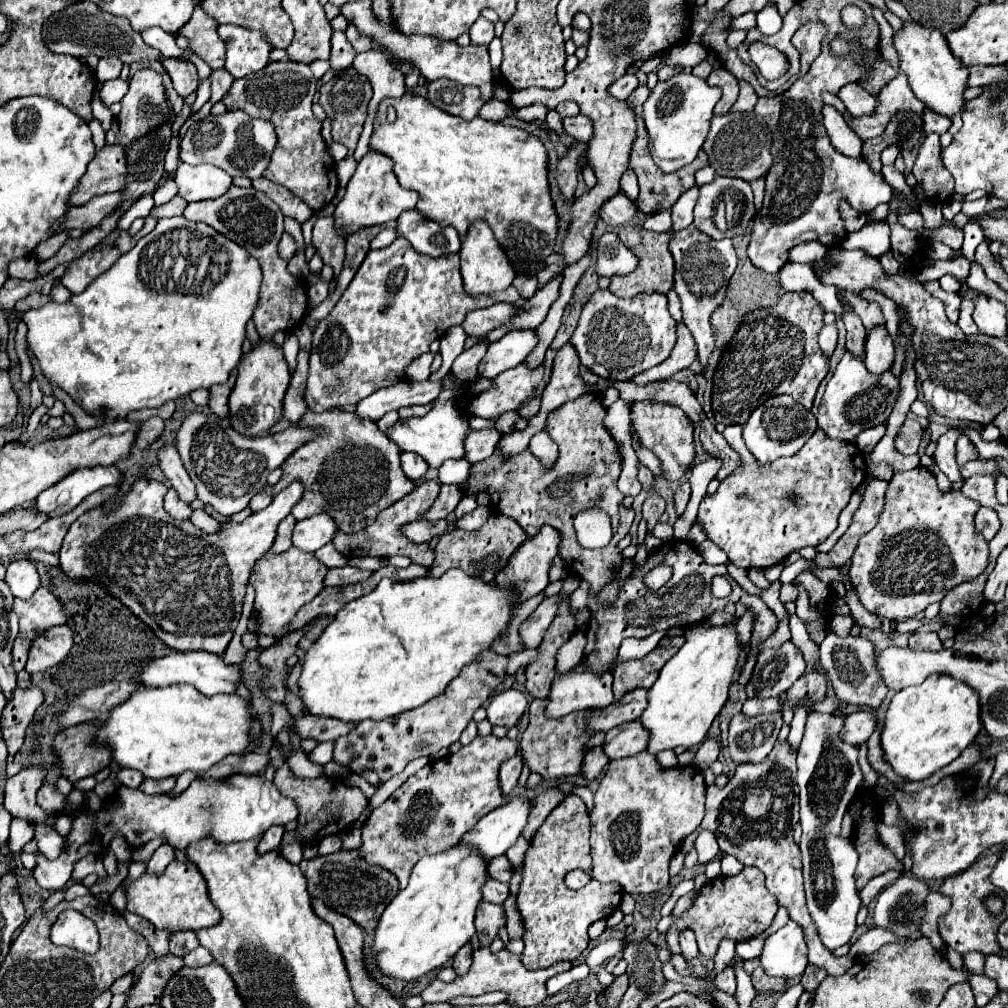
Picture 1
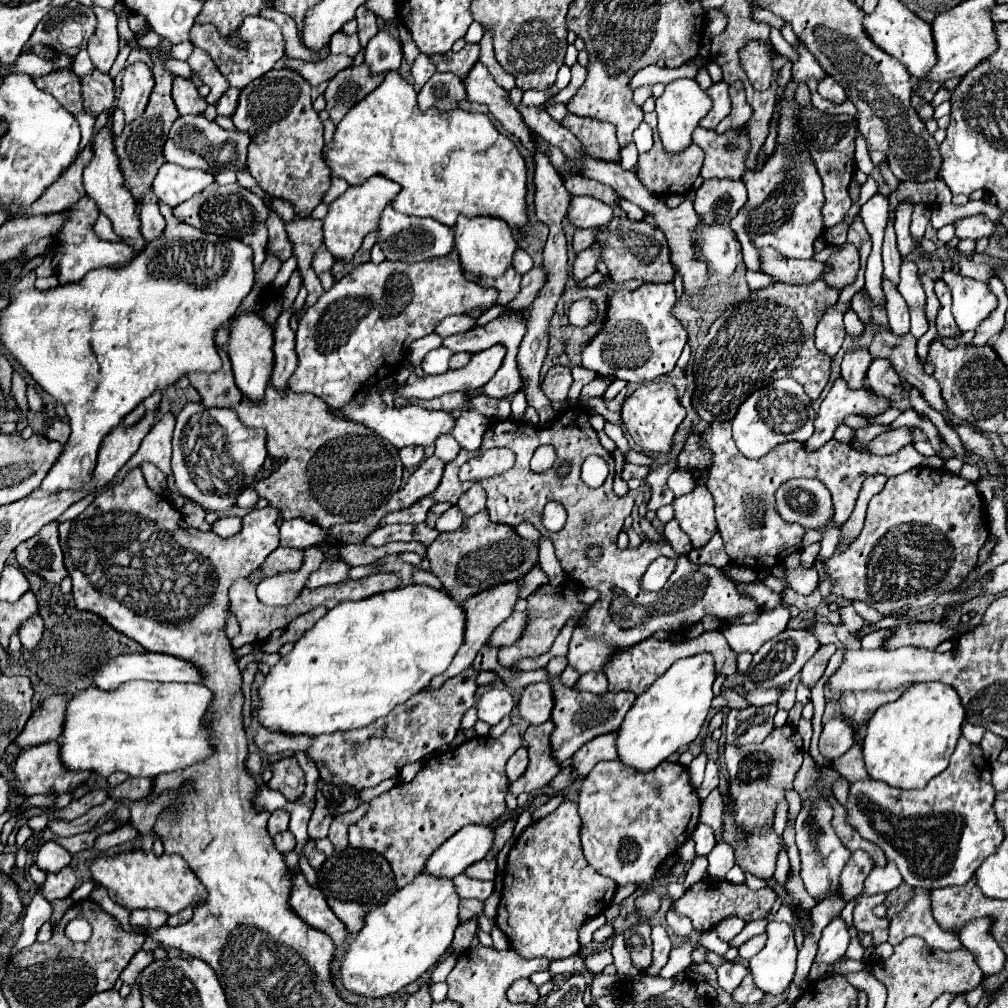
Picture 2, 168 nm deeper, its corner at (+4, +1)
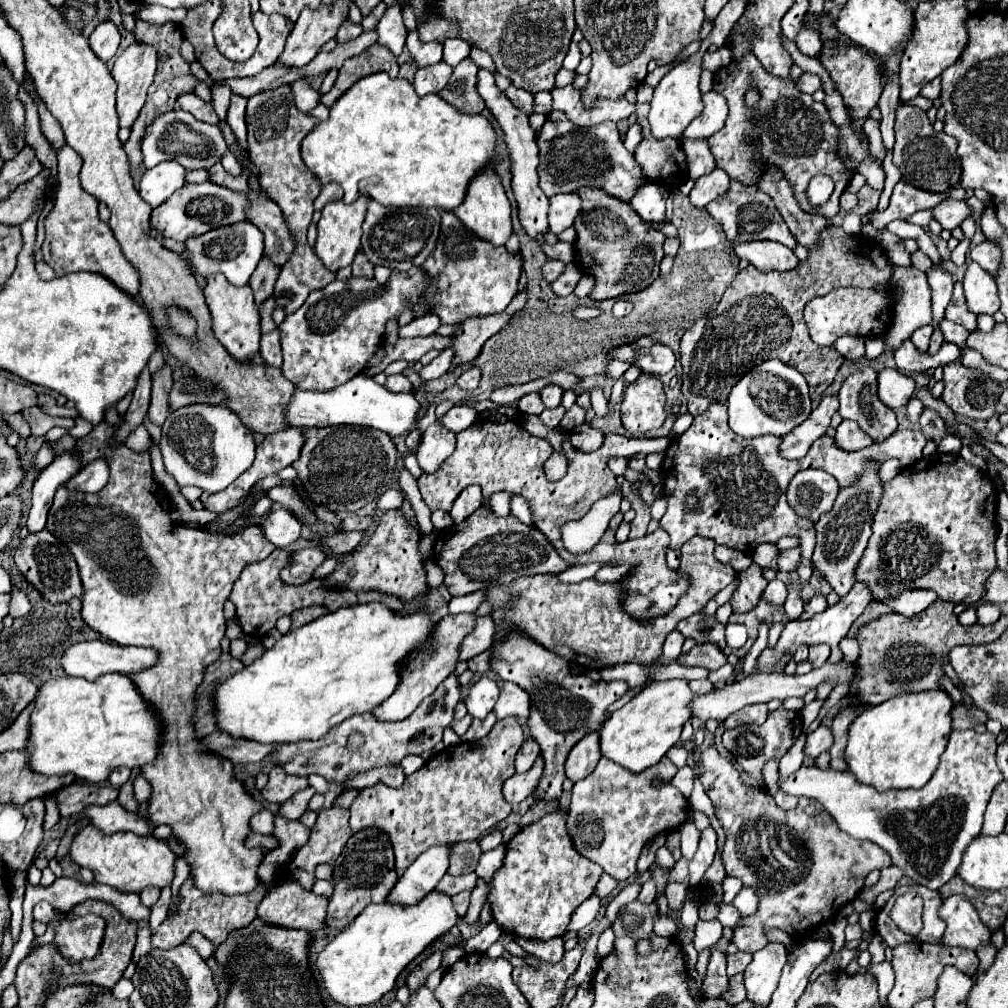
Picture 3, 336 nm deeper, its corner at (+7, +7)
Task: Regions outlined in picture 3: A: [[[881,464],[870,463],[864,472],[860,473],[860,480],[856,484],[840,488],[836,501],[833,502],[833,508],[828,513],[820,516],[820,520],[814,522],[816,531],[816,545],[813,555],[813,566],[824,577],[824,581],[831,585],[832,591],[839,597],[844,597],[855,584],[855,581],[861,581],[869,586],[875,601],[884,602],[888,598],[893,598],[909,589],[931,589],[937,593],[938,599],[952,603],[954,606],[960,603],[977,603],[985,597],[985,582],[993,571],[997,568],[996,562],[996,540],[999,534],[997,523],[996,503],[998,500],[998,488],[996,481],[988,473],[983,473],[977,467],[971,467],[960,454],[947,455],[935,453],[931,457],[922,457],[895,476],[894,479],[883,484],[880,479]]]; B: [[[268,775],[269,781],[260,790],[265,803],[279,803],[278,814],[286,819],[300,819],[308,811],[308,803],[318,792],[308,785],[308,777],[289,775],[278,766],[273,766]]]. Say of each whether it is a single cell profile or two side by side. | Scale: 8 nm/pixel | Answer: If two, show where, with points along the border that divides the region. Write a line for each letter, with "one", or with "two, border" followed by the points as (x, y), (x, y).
A: two, border (884, 484), (872, 520), (871, 533), (857, 563), (854, 574), (856, 580)
B: two, border (308, 786), (298, 790), (280, 804)

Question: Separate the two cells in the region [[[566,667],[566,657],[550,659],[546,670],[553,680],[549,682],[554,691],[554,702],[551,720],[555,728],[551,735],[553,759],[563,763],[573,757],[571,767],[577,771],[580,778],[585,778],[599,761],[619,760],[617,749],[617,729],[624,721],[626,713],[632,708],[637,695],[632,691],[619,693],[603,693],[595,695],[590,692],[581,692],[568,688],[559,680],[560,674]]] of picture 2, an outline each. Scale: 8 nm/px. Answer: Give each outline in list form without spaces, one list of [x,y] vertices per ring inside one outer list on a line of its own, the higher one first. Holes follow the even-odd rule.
[[[554,657],[550,659],[546,670],[553,680],[549,682],[554,691],[554,702],[551,720],[555,728],[551,735],[553,759],[558,763],[563,763],[568,758],[573,757],[578,749],[582,748],[593,737],[605,735],[611,731],[617,732],[624,721],[626,713],[632,708],[637,695],[632,691],[619,691],[619,693],[603,693],[595,695],[590,692],[581,692],[568,688],[559,680],[560,674],[566,667],[566,657]]]
[[[614,731],[593,737],[573,755],[571,767],[580,778],[585,778],[599,761],[619,760],[616,742],[617,732]]]

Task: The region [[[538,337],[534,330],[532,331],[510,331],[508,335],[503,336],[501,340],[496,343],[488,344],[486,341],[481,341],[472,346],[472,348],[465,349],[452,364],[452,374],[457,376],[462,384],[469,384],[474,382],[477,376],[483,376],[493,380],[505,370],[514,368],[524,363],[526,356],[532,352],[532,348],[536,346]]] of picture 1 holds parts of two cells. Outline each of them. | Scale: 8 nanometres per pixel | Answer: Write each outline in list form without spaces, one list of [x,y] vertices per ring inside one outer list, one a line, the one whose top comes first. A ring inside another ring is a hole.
[[[534,330],[508,332],[501,340],[488,346],[478,364],[478,375],[493,380],[505,370],[523,364],[537,342]]]
[[[481,341],[465,349],[452,364],[452,374],[457,376],[462,384],[474,382],[478,375],[478,364],[486,354],[489,344],[486,341]]]

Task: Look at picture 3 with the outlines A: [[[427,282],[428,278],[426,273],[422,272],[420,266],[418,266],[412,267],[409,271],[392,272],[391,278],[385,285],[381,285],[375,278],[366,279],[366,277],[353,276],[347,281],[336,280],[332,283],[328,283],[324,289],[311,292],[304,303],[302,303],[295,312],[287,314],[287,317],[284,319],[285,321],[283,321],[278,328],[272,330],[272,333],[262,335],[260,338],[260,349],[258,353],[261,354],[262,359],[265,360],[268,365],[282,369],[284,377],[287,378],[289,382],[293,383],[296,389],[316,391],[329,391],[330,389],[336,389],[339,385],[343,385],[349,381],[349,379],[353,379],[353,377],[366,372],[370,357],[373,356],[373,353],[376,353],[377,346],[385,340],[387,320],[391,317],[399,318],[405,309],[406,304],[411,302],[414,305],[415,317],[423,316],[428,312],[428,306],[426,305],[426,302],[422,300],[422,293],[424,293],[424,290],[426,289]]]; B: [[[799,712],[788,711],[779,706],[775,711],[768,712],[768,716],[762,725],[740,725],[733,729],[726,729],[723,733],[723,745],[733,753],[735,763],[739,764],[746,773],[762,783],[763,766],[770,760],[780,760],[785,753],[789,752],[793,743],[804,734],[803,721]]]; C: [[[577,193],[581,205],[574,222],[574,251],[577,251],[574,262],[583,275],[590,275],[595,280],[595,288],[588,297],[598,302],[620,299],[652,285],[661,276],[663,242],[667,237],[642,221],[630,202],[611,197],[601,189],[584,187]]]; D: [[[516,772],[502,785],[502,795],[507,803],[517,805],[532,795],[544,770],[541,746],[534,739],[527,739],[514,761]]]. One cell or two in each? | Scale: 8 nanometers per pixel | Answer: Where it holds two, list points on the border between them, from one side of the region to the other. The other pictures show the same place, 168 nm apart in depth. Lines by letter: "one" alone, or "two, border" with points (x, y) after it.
A: two, border (278, 328), (282, 352), (280, 368)
B: one
C: one
D: two, border (540, 756), (525, 772), (516, 772)

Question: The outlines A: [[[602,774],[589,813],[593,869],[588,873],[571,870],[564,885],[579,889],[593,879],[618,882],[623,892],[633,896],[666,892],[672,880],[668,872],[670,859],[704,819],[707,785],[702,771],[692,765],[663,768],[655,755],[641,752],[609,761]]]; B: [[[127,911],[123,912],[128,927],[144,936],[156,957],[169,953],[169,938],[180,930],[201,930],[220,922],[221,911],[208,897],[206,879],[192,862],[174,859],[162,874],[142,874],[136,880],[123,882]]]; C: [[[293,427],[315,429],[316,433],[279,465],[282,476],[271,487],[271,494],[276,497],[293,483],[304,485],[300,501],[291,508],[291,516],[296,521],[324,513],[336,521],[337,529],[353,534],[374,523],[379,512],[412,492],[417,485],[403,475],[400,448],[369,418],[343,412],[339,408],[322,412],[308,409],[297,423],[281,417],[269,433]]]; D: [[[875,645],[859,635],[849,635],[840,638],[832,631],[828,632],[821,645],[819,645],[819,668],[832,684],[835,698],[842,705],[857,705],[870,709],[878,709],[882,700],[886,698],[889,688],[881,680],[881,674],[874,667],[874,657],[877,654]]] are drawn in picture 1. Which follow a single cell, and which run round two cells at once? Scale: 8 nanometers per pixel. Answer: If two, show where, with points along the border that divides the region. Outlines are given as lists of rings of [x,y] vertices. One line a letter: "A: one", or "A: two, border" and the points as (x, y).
A: one
B: two, border (127, 911), (141, 915), (159, 929), (166, 928), (173, 932)
C: one
D: one

